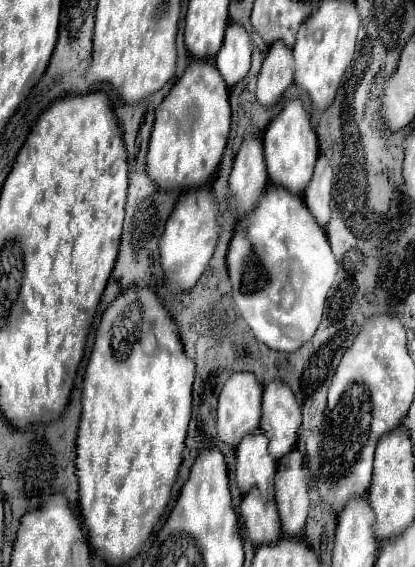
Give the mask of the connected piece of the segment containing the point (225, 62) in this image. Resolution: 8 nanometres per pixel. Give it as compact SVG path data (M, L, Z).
M229 23L229 27L225 31L223 47L217 53L215 63L229 87L237 85L249 73L251 41L249 41L249 33L241 25Z

